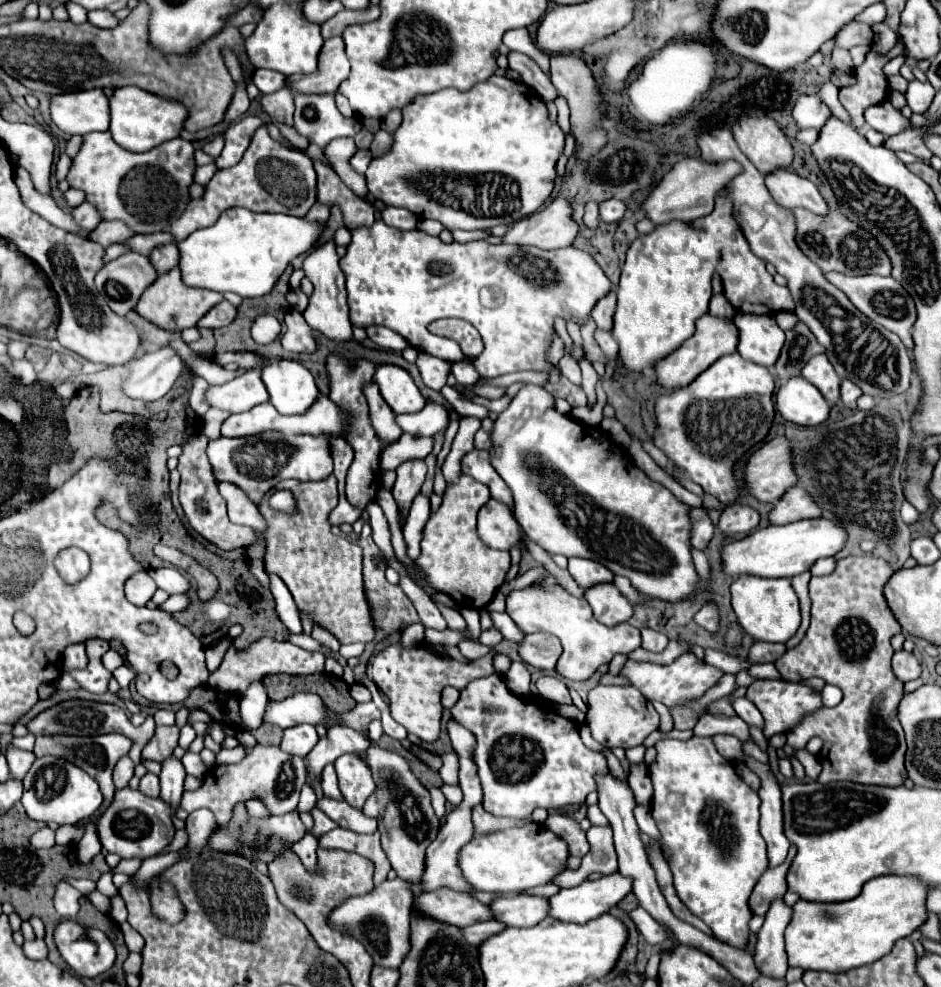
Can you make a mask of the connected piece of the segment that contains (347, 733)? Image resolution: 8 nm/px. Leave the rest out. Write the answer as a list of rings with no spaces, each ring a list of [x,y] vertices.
[[[329,728],[327,738],[321,738],[317,746],[307,754],[307,768],[309,774],[321,774],[321,770],[327,764],[333,764],[339,756],[355,750],[367,750],[369,748],[369,736],[351,730],[351,728]]]

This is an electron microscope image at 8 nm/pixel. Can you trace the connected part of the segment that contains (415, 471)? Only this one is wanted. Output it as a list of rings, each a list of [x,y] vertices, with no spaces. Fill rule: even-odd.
[[[409,460],[397,468],[397,482],[393,486],[393,496],[403,518],[407,518],[409,506],[421,490],[425,472],[427,472],[427,466],[423,460]]]

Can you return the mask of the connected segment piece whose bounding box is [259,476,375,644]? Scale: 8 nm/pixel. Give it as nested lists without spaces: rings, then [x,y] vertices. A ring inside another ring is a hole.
[[[335,476],[325,478],[325,482],[285,480],[283,490],[289,490],[295,496],[299,508],[297,512],[287,514],[275,512],[267,498],[261,502],[259,512],[269,524],[267,532],[261,534],[267,540],[265,570],[281,576],[293,594],[297,608],[309,612],[315,624],[321,622],[321,626],[329,628],[329,632],[333,632],[341,644],[371,642],[375,630],[363,592],[361,548],[331,532],[329,514],[337,506]]]

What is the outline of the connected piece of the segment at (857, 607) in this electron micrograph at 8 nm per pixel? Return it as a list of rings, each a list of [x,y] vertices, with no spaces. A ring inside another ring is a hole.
[[[849,556],[849,558],[843,558],[837,562],[837,568],[833,574],[829,576],[813,576],[811,578],[811,584],[809,584],[809,590],[811,590],[811,598],[813,598],[813,606],[811,606],[811,626],[805,634],[805,638],[795,646],[795,648],[789,648],[781,658],[777,658],[777,670],[781,674],[783,680],[793,680],[793,682],[801,682],[801,680],[807,680],[811,676],[819,676],[823,678],[827,684],[833,684],[833,686],[839,686],[843,690],[843,700],[841,704],[833,708],[822,707],[817,710],[815,714],[807,714],[797,726],[793,726],[793,729],[786,734],[786,744],[793,747],[795,750],[803,749],[806,746],[808,740],[814,736],[821,736],[823,738],[823,748],[819,752],[819,762],[823,766],[823,772],[819,776],[819,782],[821,784],[829,784],[829,782],[839,782],[839,780],[849,780],[849,782],[859,782],[859,784],[877,784],[877,786],[901,786],[903,780],[907,778],[907,772],[905,772],[905,766],[903,766],[903,756],[905,756],[905,734],[903,734],[903,728],[897,720],[897,706],[903,698],[903,682],[893,674],[891,670],[891,656],[893,656],[893,648],[889,644],[891,636],[899,634],[901,632],[901,624],[895,620],[893,612],[889,610],[887,606],[887,600],[883,596],[883,588],[885,584],[889,582],[889,578],[895,574],[895,570],[889,566],[889,562],[881,560],[881,558],[873,558],[873,556]]]

